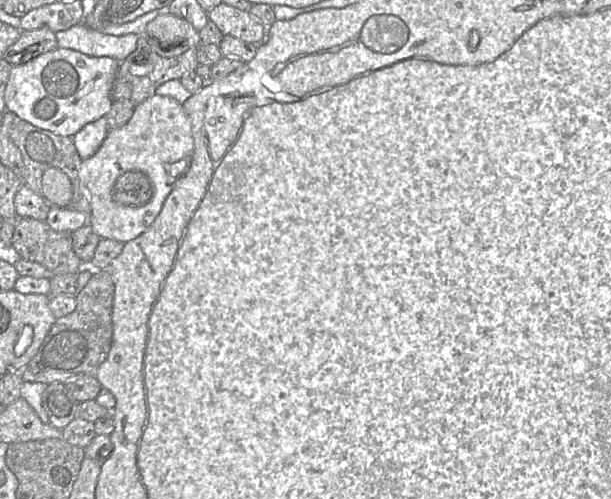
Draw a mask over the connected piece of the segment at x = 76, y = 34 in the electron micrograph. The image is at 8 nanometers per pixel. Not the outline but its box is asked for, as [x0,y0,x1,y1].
[55,23,137,61]

